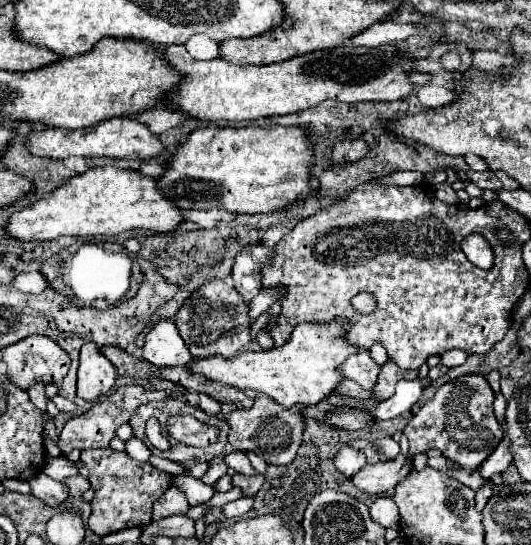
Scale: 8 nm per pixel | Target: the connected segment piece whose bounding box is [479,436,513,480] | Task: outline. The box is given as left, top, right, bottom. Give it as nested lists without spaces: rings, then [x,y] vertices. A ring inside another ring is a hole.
[[[505,436],[501,440],[501,444],[495,448],[493,456],[489,456],[489,460],[485,460],[485,464],[481,464],[479,474],[485,480],[489,480],[495,472],[505,472],[513,464],[513,452],[509,450],[509,444],[511,444],[511,440],[509,440],[509,436]]]

